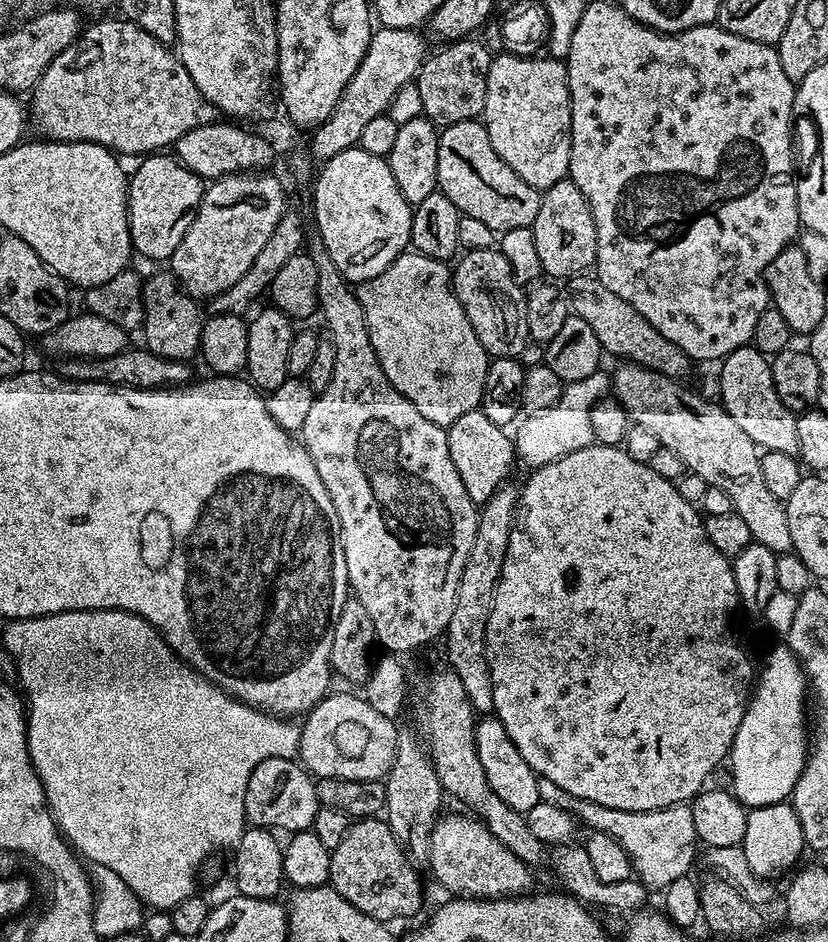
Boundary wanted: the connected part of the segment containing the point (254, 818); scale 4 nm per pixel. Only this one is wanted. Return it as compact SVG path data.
M266 758L250 774L250 782L246 786L246 806L244 815L249 825L257 828L267 828L269 830L279 830L284 834L302 832L311 829L316 812L322 807L318 797L316 797L316 780L310 775L309 771L295 759L286 758Z

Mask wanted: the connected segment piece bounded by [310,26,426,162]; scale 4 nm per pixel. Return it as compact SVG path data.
M377 27L370 38L370 46L350 82L344 88L338 106L323 124L317 124L312 136L313 161L323 162L334 158L334 154L342 154L342 150L355 148L362 138L363 128L375 118L383 116L388 111L390 102L402 86L413 83L420 65L426 59L426 51L420 45L417 33L410 28Z

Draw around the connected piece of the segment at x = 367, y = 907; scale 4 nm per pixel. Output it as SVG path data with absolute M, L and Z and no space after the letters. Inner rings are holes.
M360 818L349 823L346 838L331 849L331 854L330 887L342 894L350 906L362 910L362 914L381 922L393 922L414 915L423 906L421 873L390 830L387 819Z

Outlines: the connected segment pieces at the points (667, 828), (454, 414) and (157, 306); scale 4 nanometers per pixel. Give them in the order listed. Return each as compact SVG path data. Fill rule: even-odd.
M676 805L656 811L632 811L632 816L640 816L640 861L634 864L637 879L650 890L666 890L676 880L687 877L698 849L691 807Z
M405 250L378 278L365 280L363 284L359 285L358 295L362 302L362 310L366 314L366 326L370 330L370 342L378 354L378 362L386 374L386 378L406 399L414 402L414 406L418 406L418 414L430 418L430 422L447 426L458 422L458 418L462 418L462 414L470 414L481 407L490 357L487 350L482 346L482 342L478 342L478 334L474 334L474 326L470 326L470 318L466 318L466 310L462 310L458 298L452 292L452 274L445 261L424 256L415 250Z
M171 271L156 272L144 280L143 347L167 360L191 361L200 350L205 317L200 316L197 297L181 288Z

